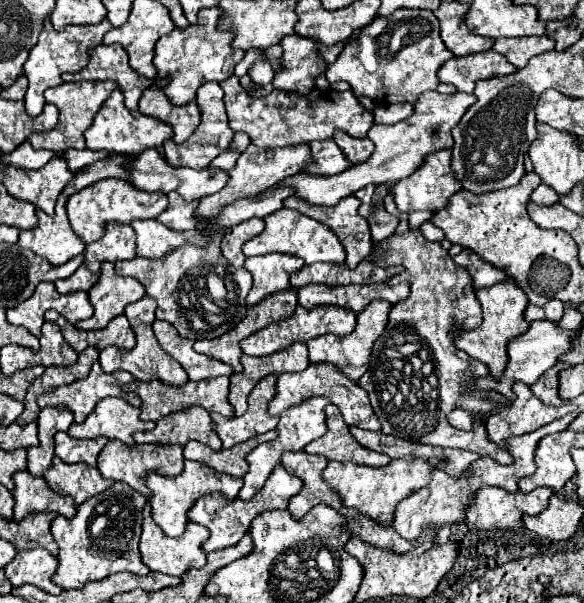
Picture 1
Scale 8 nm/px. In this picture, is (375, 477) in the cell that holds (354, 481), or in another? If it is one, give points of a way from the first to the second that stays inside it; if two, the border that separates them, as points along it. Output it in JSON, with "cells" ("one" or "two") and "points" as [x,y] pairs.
{"cells":"one","points":[[366,483]]}

